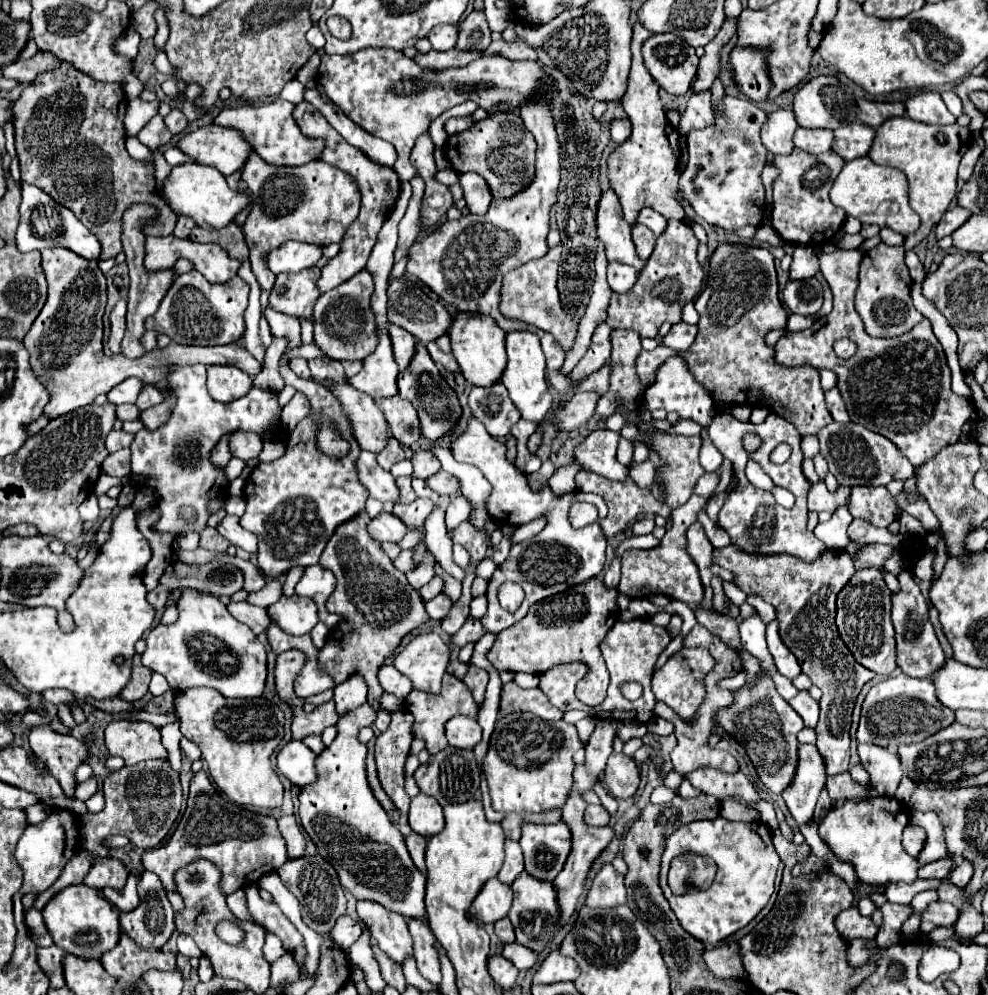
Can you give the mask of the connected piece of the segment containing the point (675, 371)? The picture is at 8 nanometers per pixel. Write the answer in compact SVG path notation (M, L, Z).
M670 357L664 365L658 367L656 383L652 383L646 389L640 409L646 409L646 411L666 409L668 413L676 411L682 419L692 419L701 426L709 426L714 418L714 415L712 415L714 413L714 405L712 405L710 394L690 375L690 371L688 371L688 367L686 367L682 357Z

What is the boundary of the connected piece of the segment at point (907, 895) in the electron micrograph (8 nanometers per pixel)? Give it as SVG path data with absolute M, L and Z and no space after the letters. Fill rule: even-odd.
M914 881L912 885L906 885L906 883L894 883L894 885L886 885L886 897L888 901L894 901L894 903L910 903L914 899L914 895L918 895L920 891L926 891L926 889L936 889L940 885L940 881Z

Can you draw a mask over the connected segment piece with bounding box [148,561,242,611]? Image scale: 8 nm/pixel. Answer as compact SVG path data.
M220 561L206 565L170 564L154 591L148 593L148 603L160 611L168 605L172 591L176 589L200 589L212 595L232 595L242 589L242 571L234 565Z

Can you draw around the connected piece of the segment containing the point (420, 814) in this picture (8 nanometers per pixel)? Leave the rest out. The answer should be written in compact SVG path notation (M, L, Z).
M420 793L410 801L408 823L414 833L430 839L444 829L444 815L440 803L436 803L430 795Z

